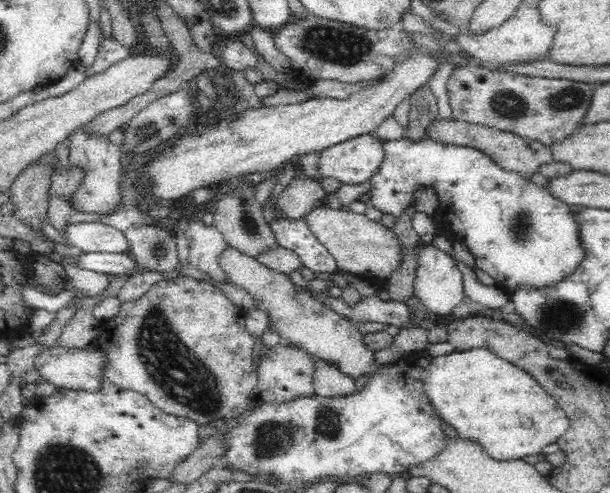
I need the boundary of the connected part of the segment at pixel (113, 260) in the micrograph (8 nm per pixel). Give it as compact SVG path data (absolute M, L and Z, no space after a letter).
M81 253L75 258L75 264L84 270L108 275L127 273L135 267L131 256L127 253Z

